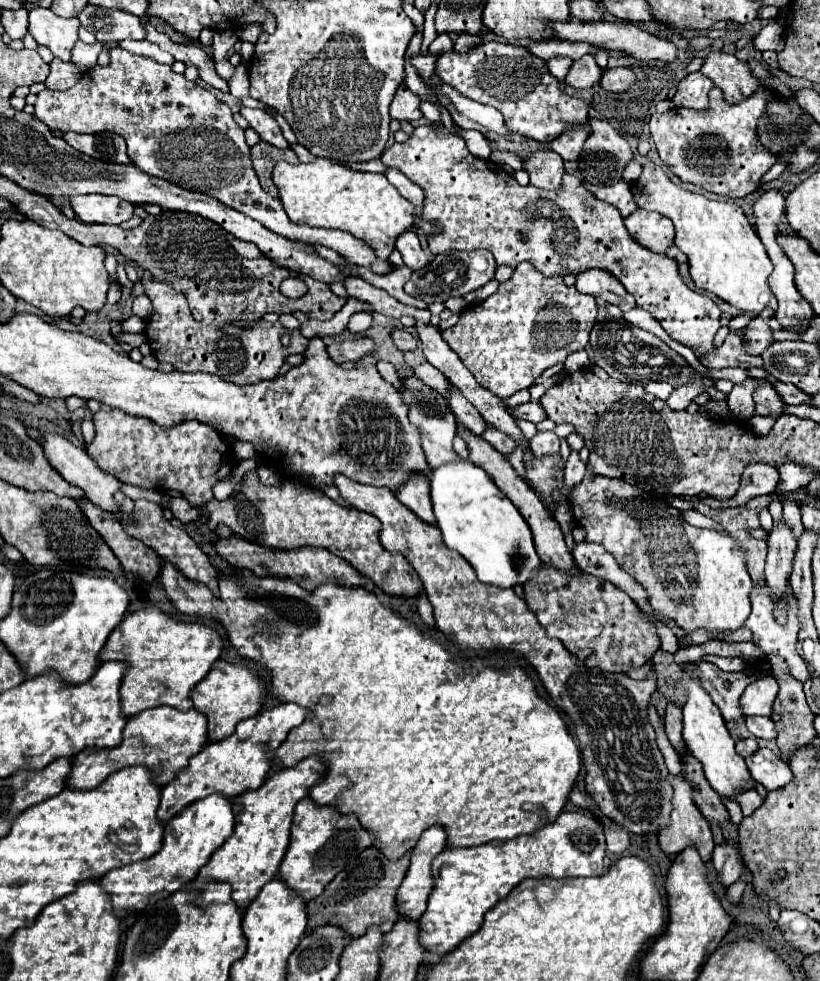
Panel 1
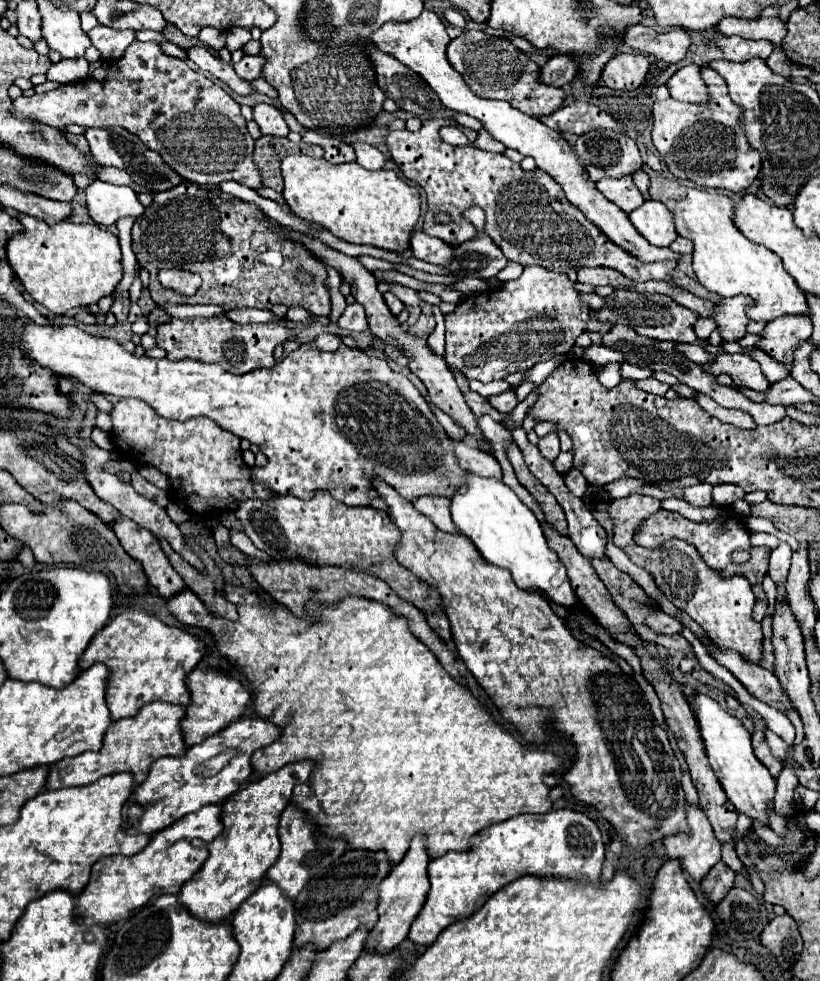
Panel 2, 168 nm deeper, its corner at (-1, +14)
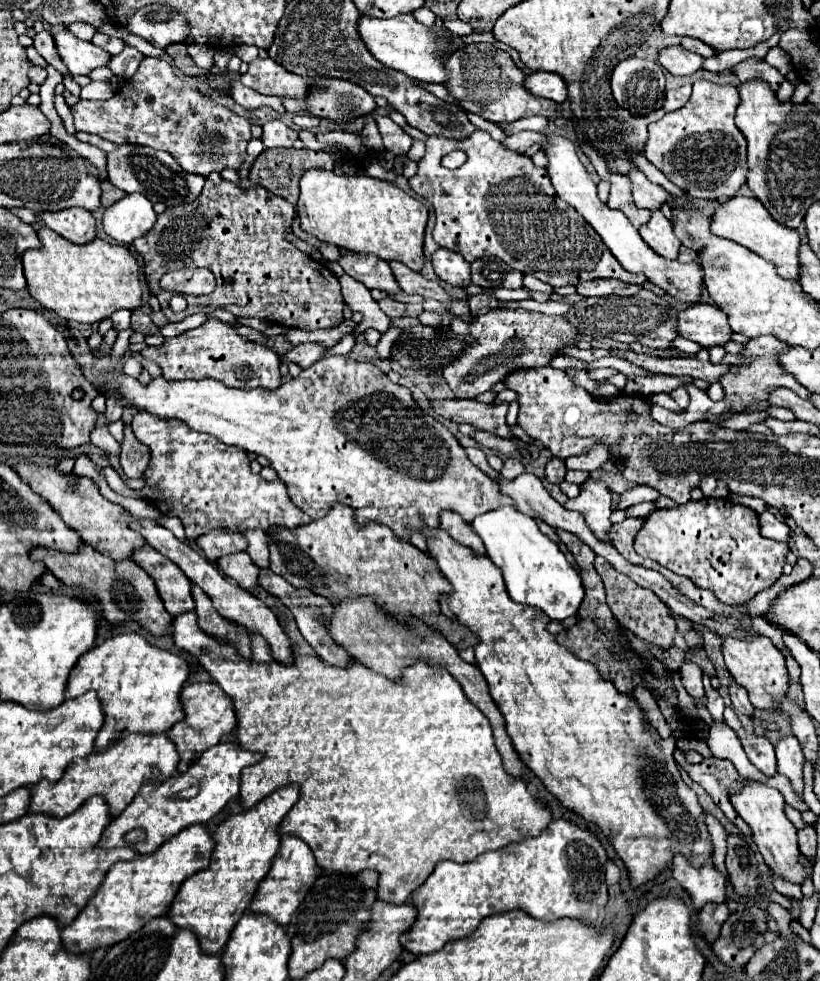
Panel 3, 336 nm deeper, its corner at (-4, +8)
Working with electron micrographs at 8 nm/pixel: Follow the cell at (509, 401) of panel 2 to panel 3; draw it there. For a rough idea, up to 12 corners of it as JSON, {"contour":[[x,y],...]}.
{"contour":[[435,400],[431,404],[453,422],[519,444],[506,423],[507,402]]}

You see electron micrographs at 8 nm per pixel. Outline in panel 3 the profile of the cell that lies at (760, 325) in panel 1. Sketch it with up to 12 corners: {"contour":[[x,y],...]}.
{"contour":[[703,302],[679,312],[677,332],[707,348],[733,336],[727,314]]}

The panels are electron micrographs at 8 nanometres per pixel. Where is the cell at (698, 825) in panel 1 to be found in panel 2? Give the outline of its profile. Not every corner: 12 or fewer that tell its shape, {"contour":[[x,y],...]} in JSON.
{"contour":[[686,806],[692,834],[664,838],[668,858],[700,882],[722,860],[706,814]]}

